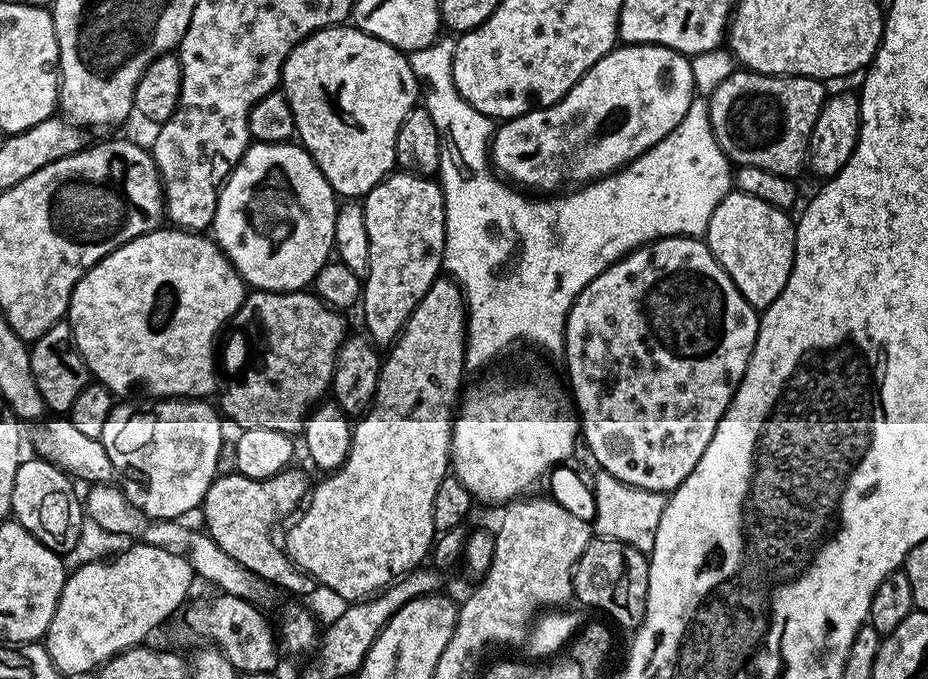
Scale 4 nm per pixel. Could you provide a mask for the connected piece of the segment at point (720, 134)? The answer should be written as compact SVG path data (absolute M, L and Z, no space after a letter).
M737 70L730 74L730 78L726 78L726 82L722 82L722 86L718 86L718 90L714 90L712 96L707 97L714 138L733 165L758 166L774 174L795 177L795 172L800 167L803 169L808 159L810 134L826 99L824 88L821 81L805 76L764 76L761 72Z

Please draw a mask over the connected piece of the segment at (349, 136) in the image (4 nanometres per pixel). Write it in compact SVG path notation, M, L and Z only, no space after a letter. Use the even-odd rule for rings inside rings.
M337 26L335 28L323 28L314 34L310 34L301 44L296 44L294 50L290 50L282 73L282 91L290 102L290 110L294 114L296 136L299 143L307 148L312 156L312 161L320 167L326 182L330 182L330 186L336 191L337 197L362 198L367 192L374 190L374 186L378 186L378 182L382 182L385 176L396 168L398 130L402 126L404 119L412 113L413 108L417 107L419 100L416 99L419 96L421 99L422 85L416 79L414 70L410 66L408 56L405 53L398 51L394 46L390 46L378 38L374 38L370 34L366 34L362 30L358 30L354 26Z

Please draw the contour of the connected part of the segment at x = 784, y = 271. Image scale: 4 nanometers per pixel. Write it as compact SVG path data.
M739 190L727 192L714 214L710 214L708 249L751 308L769 308L790 278L796 253L796 226L788 215L785 209L770 206L770 202Z

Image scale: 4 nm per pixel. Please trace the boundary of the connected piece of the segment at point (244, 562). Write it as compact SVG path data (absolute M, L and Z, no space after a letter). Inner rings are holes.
M286 467L278 474L261 480L246 478L235 470L229 471L229 476L217 475L210 490L206 490L202 513L204 512L203 527L206 532L230 558L234 558L234 561L269 585L277 584L278 587L285 588L288 592L297 592L300 598L304 598L316 588L316 581L308 573L300 571L284 553L277 537L276 540L272 537L272 527L283 516L291 517L309 495L308 476L296 467Z

